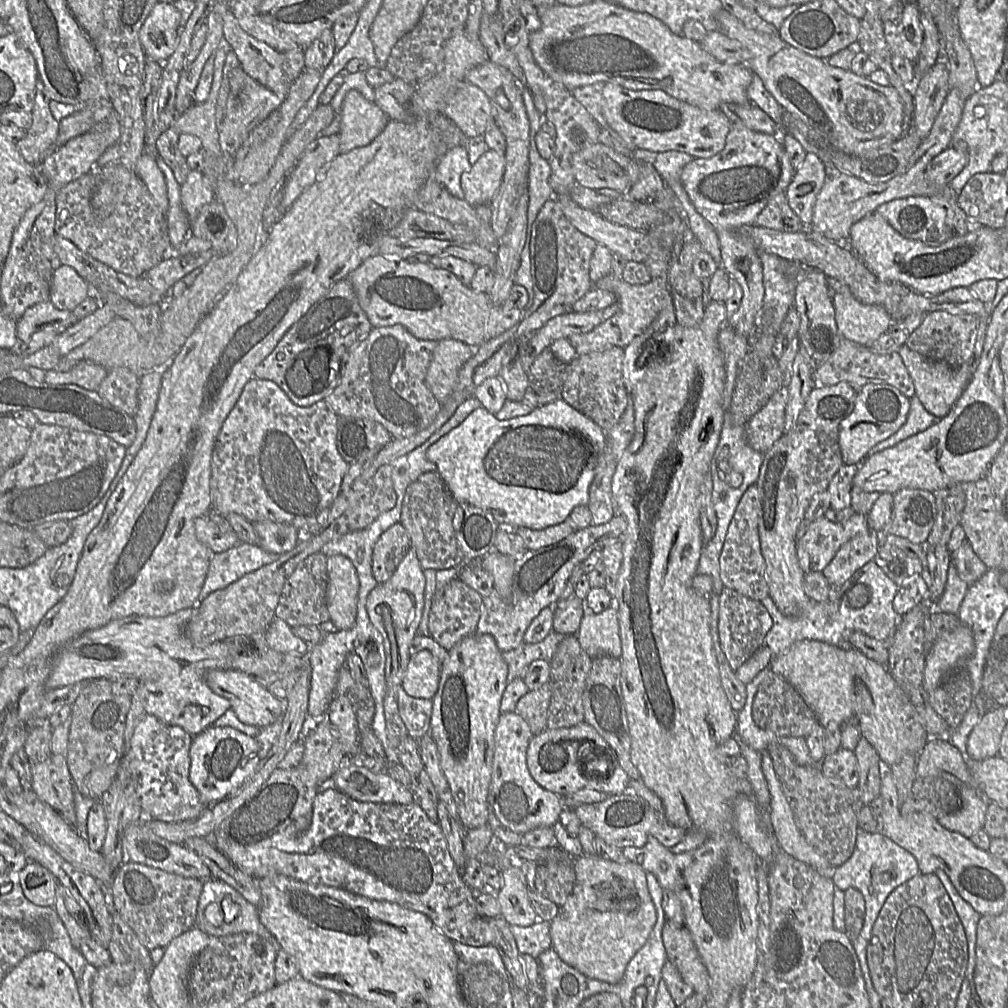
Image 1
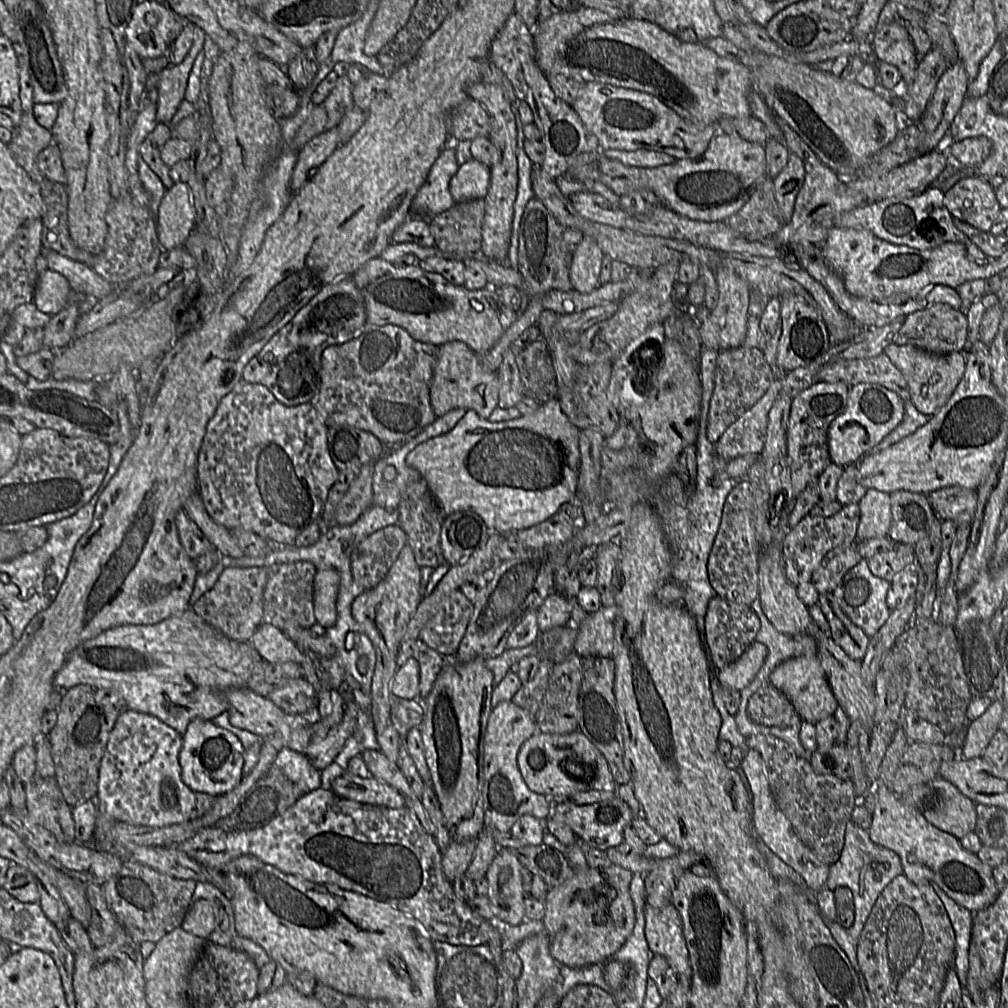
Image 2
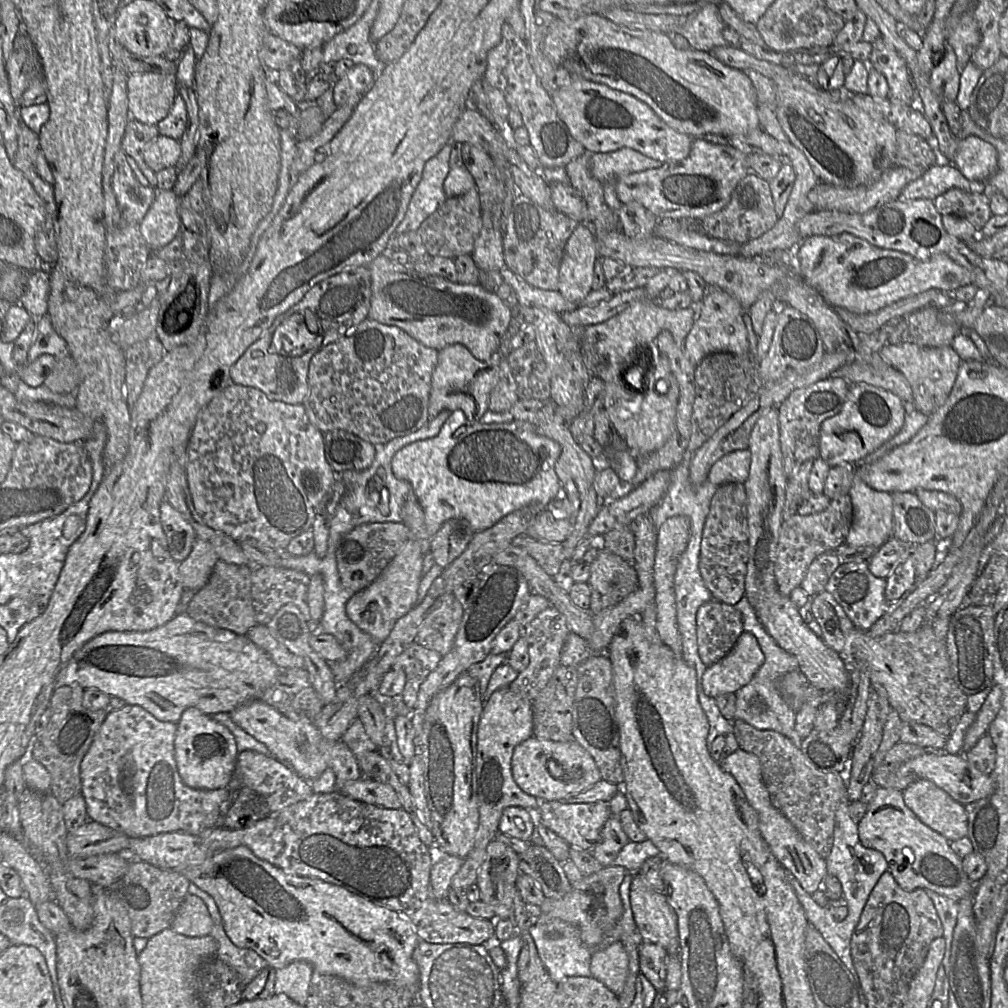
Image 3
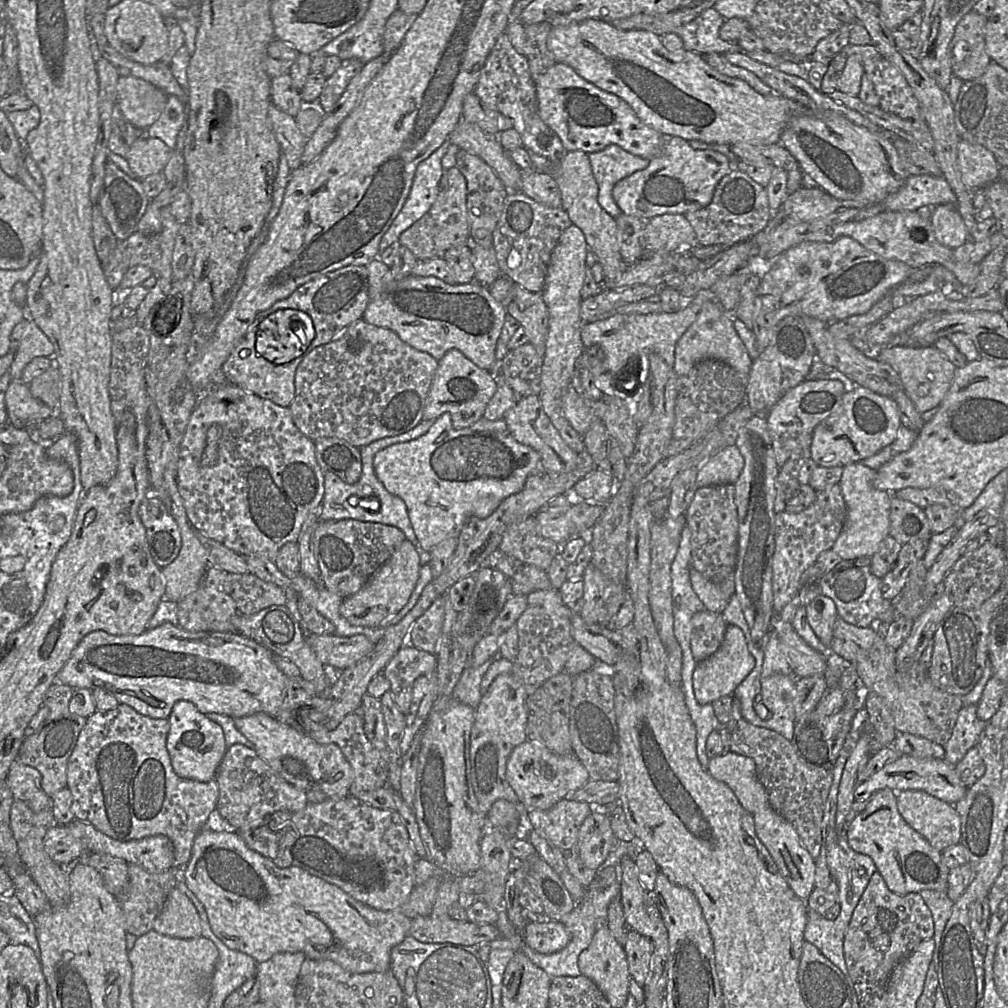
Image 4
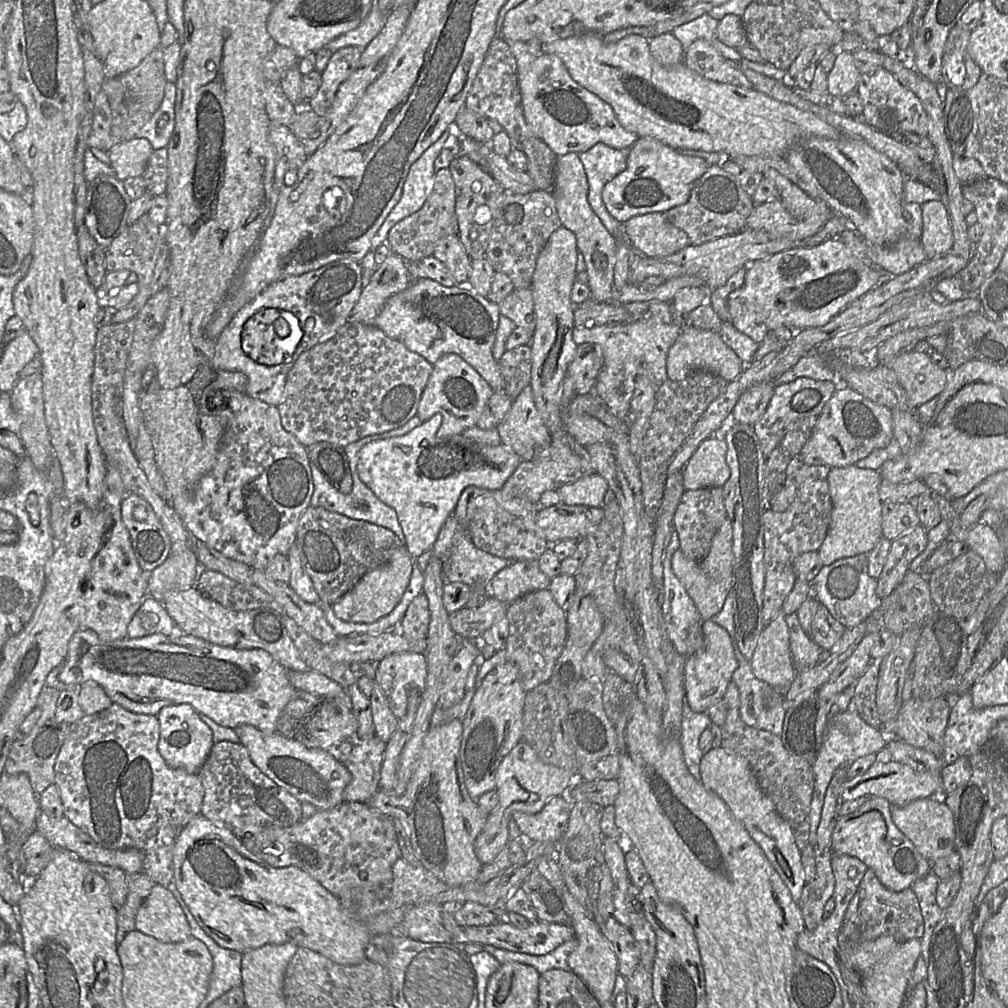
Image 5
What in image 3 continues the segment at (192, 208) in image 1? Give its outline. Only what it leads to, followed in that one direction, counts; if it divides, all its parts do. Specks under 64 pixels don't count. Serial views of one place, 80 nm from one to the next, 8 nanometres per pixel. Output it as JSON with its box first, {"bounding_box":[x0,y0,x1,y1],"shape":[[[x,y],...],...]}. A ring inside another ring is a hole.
{"bounding_box":[139,189,181,249],"shape":[[[172,189],[156,191],[153,202],[139,223],[141,234],[152,249],[162,248],[180,236],[180,205],[181,197]]]}

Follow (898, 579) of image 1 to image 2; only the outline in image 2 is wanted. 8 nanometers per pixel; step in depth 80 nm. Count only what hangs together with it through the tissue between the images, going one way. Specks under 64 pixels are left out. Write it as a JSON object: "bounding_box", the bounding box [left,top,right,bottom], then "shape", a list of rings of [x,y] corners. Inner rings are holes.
{"bounding_box":[856,536,915,582],"shape":[[[888,536],[858,542],[856,546],[862,560],[864,559],[868,561],[868,566],[872,574],[889,582],[905,567],[915,564],[915,553],[913,546],[906,543],[893,541]]]}

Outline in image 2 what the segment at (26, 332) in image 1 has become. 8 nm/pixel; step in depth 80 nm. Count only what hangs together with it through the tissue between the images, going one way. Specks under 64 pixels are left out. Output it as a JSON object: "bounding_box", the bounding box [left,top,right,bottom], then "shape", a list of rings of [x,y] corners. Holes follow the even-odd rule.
{"bounding_box":[3,302,51,345],"shape":[[[33,302],[21,304],[10,314],[10,323],[3,334],[3,340],[17,345],[25,332],[34,327],[45,327],[51,315],[41,312]]]}

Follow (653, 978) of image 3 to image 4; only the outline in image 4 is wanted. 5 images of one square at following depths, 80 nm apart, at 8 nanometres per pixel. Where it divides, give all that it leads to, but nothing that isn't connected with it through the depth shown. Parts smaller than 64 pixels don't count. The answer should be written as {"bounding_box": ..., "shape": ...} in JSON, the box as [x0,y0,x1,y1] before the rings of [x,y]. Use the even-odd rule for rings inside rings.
{"bounding_box":[623,929,654,986],"shape":[[[629,929],[623,948],[630,975],[640,986],[643,986],[650,970],[650,961],[654,949],[652,941]]]}

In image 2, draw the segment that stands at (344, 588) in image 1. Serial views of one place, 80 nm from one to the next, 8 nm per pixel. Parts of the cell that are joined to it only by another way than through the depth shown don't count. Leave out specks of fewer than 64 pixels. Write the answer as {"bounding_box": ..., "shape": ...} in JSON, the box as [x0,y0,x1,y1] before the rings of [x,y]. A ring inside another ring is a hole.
{"bounding_box":[314,569,340,628],"shape":[[[320,569],[314,579],[314,614],[316,623],[324,628],[337,621],[336,601],[340,574],[335,569]]]}

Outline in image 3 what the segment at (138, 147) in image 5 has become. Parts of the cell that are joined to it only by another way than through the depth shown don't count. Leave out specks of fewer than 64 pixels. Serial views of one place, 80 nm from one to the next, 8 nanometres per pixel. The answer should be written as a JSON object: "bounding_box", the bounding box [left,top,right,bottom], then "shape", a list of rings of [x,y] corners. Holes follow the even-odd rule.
{"bounding_box":[142,135,181,171],"shape":[[[159,135],[142,151],[143,160],[154,171],[175,166],[181,156],[180,141]]]}

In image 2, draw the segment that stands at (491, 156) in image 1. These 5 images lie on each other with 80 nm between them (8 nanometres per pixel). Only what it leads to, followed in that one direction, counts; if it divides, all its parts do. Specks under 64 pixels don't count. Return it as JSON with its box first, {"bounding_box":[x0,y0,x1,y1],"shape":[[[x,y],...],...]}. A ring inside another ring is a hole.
{"bounding_box":[449,159,491,202],"shape":[[[472,159],[460,165],[451,178],[449,190],[455,202],[484,199],[491,180],[491,168]]]}

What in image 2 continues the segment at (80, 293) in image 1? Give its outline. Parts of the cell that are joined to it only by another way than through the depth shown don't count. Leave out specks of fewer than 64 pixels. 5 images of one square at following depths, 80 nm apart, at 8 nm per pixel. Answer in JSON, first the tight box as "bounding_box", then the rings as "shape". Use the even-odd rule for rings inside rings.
{"bounding_box":[32,269,71,315],"shape":[[[45,269],[39,273],[32,302],[41,312],[54,315],[70,303],[71,295],[68,279],[56,271]]]}

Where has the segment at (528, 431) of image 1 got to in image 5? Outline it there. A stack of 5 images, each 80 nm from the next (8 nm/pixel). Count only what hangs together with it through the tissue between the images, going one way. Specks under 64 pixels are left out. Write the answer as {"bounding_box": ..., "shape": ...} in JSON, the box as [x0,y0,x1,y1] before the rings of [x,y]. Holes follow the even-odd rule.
{"bounding_box":[355,414,524,559],"shape":[[[435,414],[429,420],[403,436],[373,441],[364,445],[357,455],[355,471],[373,493],[396,513],[404,535],[404,546],[415,559],[431,550],[441,528],[454,513],[463,490],[468,486],[489,491],[501,490],[519,464],[524,461],[511,446],[477,442],[465,436],[465,430],[457,435],[437,438],[442,416]]]}

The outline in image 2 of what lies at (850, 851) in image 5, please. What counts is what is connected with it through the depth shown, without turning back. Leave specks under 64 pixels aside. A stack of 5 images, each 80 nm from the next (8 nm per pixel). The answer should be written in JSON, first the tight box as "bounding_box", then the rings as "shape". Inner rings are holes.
{"bounding_box":[867,783,999,912],"shape":[[[877,783],[876,795],[872,824],[867,832],[874,843],[898,854],[903,875],[914,883],[936,884],[948,897],[972,912],[994,903],[999,890],[992,867],[984,864],[975,853],[964,849],[960,839],[927,821],[921,809],[907,805],[883,784]]]}

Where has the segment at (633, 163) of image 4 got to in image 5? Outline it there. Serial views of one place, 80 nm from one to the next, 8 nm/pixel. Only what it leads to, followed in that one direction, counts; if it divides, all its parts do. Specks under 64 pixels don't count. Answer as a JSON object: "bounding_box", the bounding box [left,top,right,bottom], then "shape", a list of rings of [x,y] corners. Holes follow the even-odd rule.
{"bounding_box":[579,143,628,243],"shape":[[[597,143],[589,150],[579,153],[579,157],[587,175],[591,208],[617,243],[626,240],[622,235],[621,222],[609,214],[603,202],[602,191],[609,181],[626,169],[628,150]]]}

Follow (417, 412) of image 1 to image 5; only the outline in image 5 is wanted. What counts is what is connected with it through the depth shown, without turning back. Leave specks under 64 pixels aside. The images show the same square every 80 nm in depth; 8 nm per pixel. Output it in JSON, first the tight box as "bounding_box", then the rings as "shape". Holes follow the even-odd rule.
{"bounding_box":[277,323,433,448],"shape":[[[347,323],[330,340],[302,354],[288,374],[286,397],[277,406],[283,428],[306,448],[317,442],[345,447],[364,437],[394,430],[417,414],[433,364],[388,337],[381,329],[362,323]]]}

